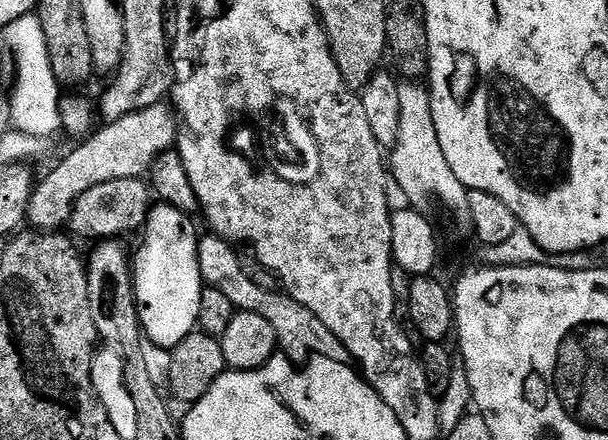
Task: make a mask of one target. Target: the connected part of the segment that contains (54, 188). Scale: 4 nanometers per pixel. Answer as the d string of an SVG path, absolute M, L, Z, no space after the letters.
M166 103L144 107L132 115L124 115L124 119L107 121L101 127L95 128L85 140L75 144L78 146L43 181L41 178L35 184L26 212L29 224L34 224L31 226L35 230L61 230L69 222L80 195L84 195L84 191L92 191L92 187L100 187L100 183L112 183L112 179L145 178L152 163L162 153L175 148L180 137L179 118Z

